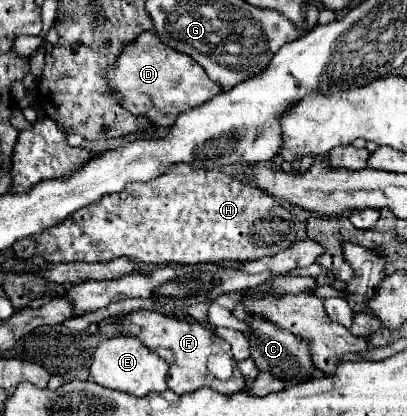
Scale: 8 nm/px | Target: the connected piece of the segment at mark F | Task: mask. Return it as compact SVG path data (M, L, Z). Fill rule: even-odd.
M133 311L127 313L121 321L119 321L119 333L121 335L133 335L135 339L139 339L143 345L147 345L151 351L159 353L159 357L163 357L169 363L169 377L167 377L167 385L171 391L175 391L177 395L183 393L191 393L197 391L199 387L211 387L223 395L231 395L237 391L245 389L245 379L239 373L239 369L233 371L233 377L227 381L215 379L209 375L205 363L207 357L211 353L231 353L231 347L227 345L227 341L219 339L211 327L205 327L201 323L187 323L181 319L175 319L171 315L161 315L157 311Z

